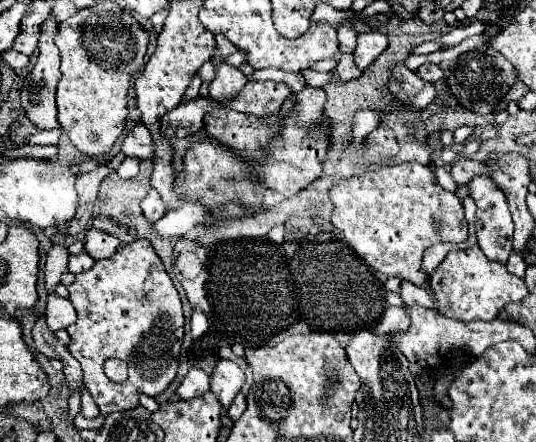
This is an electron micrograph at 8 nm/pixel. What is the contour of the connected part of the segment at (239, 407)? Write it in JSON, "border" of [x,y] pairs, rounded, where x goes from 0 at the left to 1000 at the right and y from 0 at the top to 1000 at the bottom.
{"border":[[[446,889],[446,894],[438,898],[438,907],[435,907],[435,916],[424,925],[427,948],[442,952],[442,943],[446,943],[446,939],[457,930],[457,921],[461,921],[461,912],[457,912],[457,894],[453,894],[453,889]]]}

